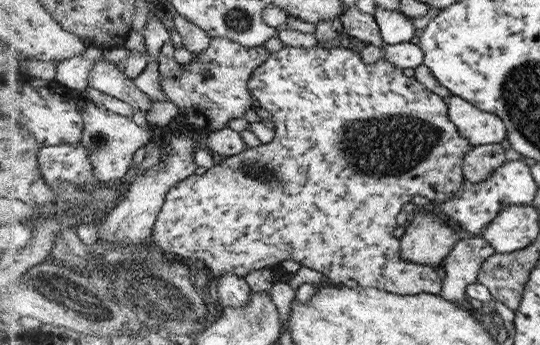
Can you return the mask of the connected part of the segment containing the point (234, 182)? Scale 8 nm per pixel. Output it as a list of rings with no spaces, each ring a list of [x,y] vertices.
[[[283,47],[270,54],[270,59],[260,66],[250,80],[250,87],[254,93],[257,106],[265,108],[274,124],[275,136],[269,143],[262,143],[257,147],[247,147],[241,154],[226,157],[221,164],[211,167],[207,174],[194,174],[182,180],[171,189],[167,203],[163,208],[158,223],[155,225],[153,243],[164,256],[186,257],[187,259],[203,260],[215,276],[224,274],[238,274],[247,276],[254,270],[270,268],[281,264],[284,260],[295,260],[302,266],[313,268],[321,272],[326,281],[355,288],[381,288],[387,292],[398,293],[401,296],[427,293],[439,295],[442,291],[442,280],[437,275],[436,268],[410,262],[399,258],[399,240],[393,236],[395,218],[403,204],[412,202],[413,196],[422,196],[435,202],[445,202],[457,198],[465,183],[462,164],[465,156],[473,150],[473,144],[458,131],[457,126],[449,115],[447,99],[431,92],[425,84],[407,73],[399,66],[391,65],[385,59],[367,65],[363,62],[362,54],[348,47]]]

